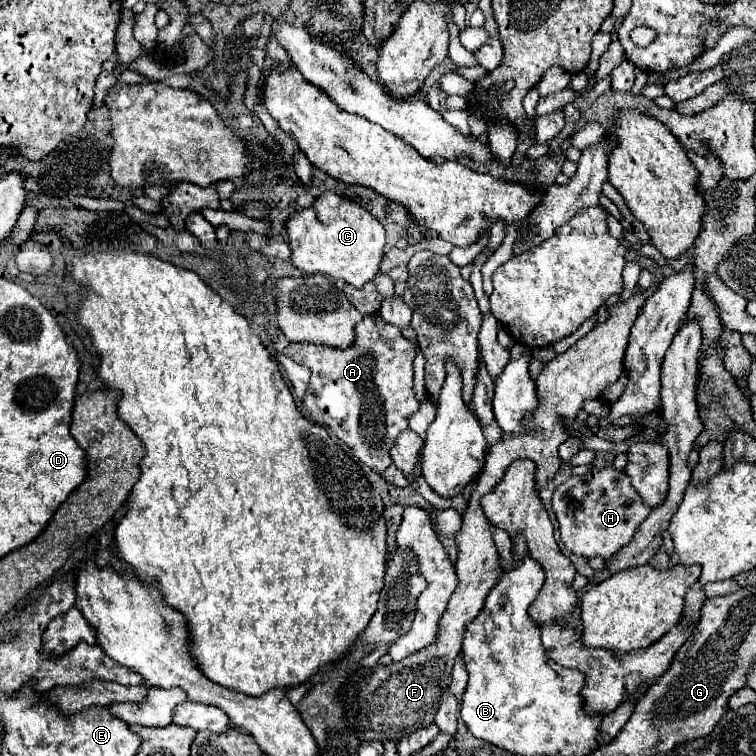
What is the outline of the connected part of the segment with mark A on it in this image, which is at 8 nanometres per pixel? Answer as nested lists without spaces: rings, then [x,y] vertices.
[[[373,314],[355,326],[355,342],[347,350],[291,342],[283,354],[311,370],[311,382],[303,400],[305,416],[329,428],[375,472],[391,466],[389,450],[421,404],[413,390],[415,346],[399,328],[381,320],[379,314]]]

